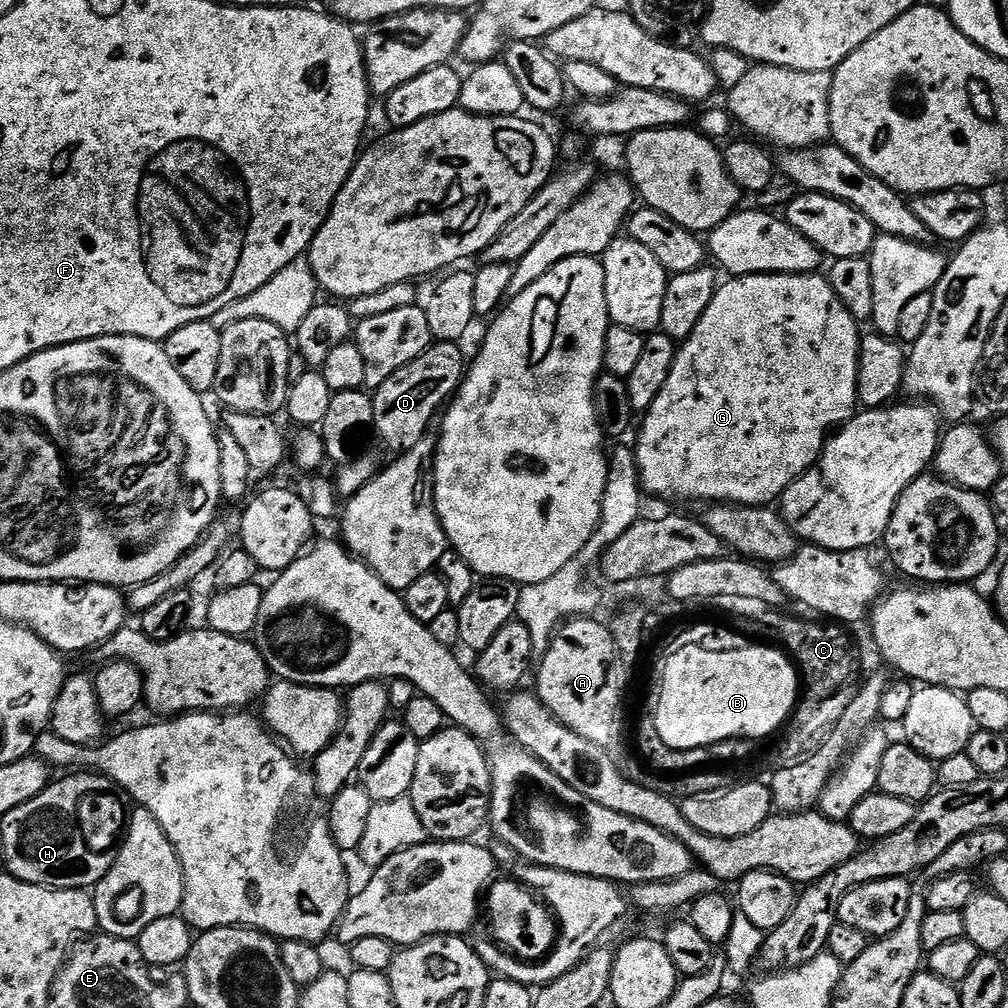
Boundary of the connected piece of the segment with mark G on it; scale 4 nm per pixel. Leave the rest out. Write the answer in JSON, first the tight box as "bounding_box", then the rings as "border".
{"bounding_box":[634,272,862,506],"border":[[[767,272],[757,276],[738,276],[727,282],[729,284],[721,283],[717,287],[710,306],[706,306],[696,329],[679,345],[670,378],[666,378],[666,386],[662,386],[662,394],[658,394],[647,412],[643,413],[640,437],[634,443],[640,487],[647,495],[649,492],[650,495],[661,496],[664,500],[768,506],[783,496],[786,489],[819,460],[830,435],[828,427],[831,424],[843,425],[857,411],[856,359],[860,353],[862,329],[850,314],[850,310],[842,306],[842,298],[834,294],[827,275],[811,272],[793,275]]]}

